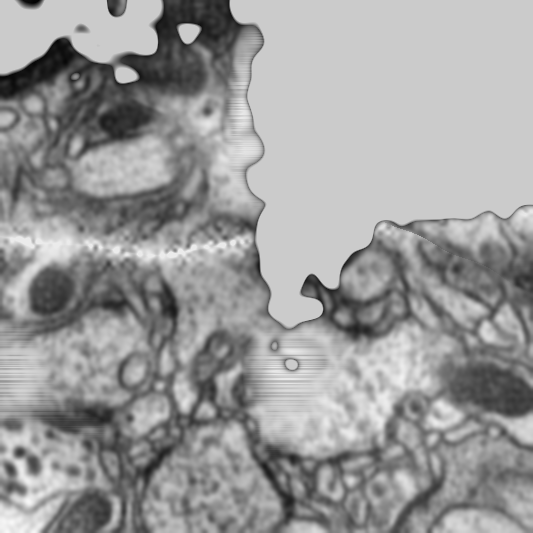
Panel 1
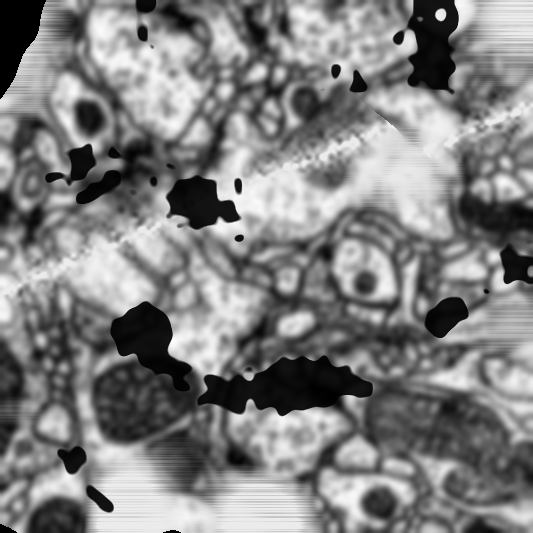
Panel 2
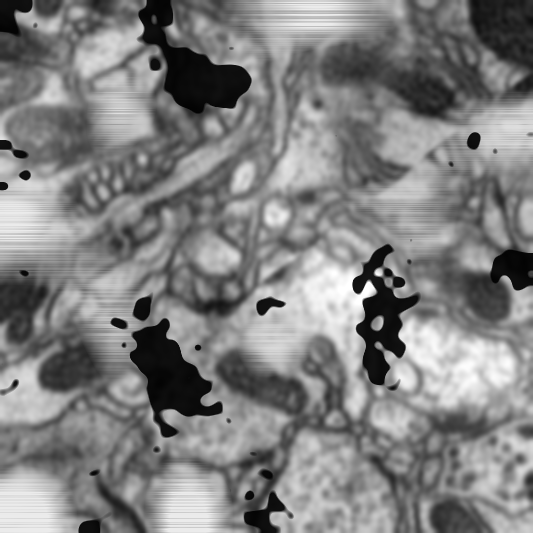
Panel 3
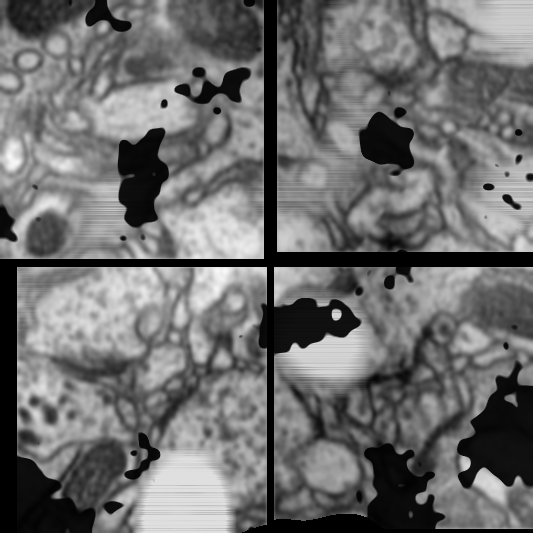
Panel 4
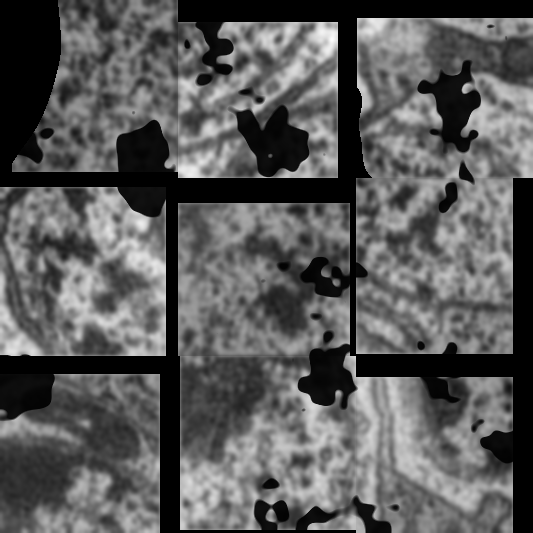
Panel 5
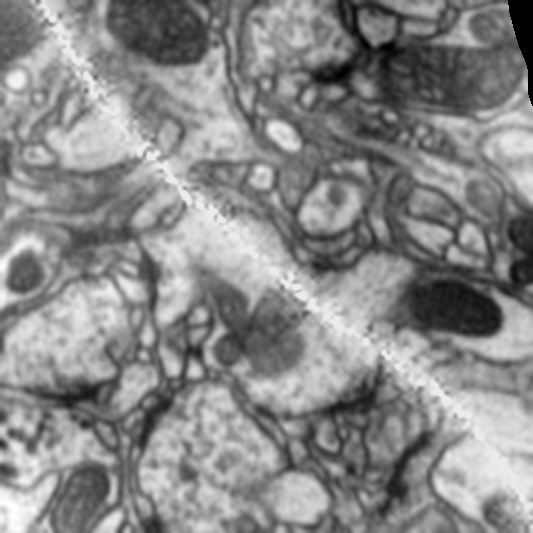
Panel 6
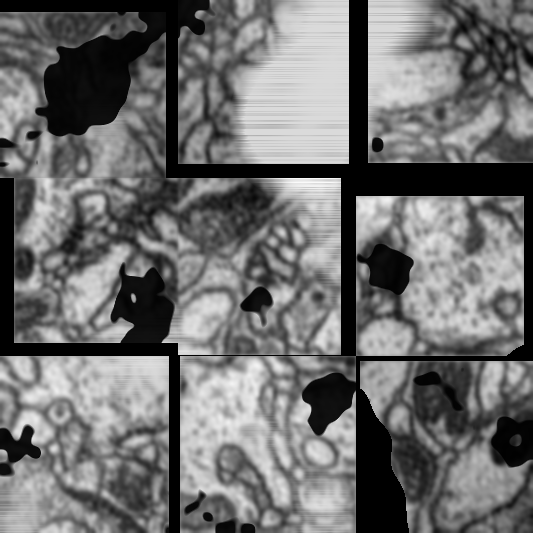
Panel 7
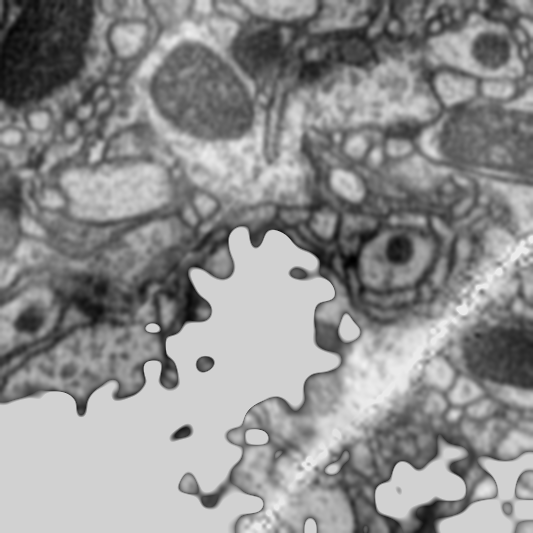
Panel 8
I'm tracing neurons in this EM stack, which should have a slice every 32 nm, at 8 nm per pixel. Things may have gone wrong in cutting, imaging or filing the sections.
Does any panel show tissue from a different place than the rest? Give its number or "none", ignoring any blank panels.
5

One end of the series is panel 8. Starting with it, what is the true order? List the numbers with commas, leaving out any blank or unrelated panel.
8, 2, 6, 4, 1, 3, 7

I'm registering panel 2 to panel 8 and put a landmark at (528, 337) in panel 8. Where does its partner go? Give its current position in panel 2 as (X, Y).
(512, 232)

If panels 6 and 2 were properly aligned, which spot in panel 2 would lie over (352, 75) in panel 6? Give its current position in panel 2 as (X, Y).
(345, 401)

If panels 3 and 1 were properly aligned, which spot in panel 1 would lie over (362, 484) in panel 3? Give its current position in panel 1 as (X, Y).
(178, 477)

